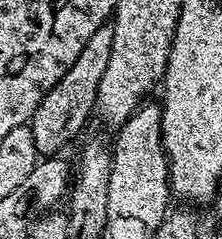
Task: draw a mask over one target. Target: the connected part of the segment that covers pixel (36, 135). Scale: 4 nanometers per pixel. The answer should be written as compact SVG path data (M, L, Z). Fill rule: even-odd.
M107 23L102 25L84 43L84 51L76 55L76 63L64 71L64 75L44 95L40 107L36 107L34 116L30 118L28 124L32 131L32 139L36 139L36 151L40 155L58 155L63 152L62 148L81 131L86 125L86 120L92 117L95 112L94 104L98 94L98 84L100 75L104 75L104 70L108 68L108 59L112 59L112 31L113 24Z

